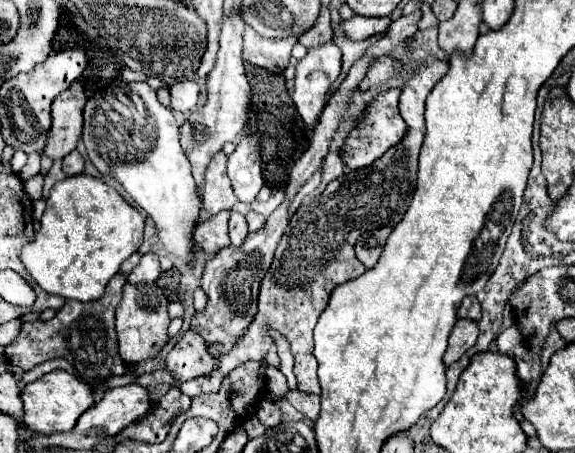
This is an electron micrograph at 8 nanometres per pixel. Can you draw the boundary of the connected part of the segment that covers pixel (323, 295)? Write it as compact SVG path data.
M431 59L405 83L399 99L399 113L407 123L407 133L399 145L391 147L373 165L337 177L327 185L321 195L317 195L309 203L303 203L295 211L275 251L271 269L261 281L257 315L253 317L245 333L229 349L229 353L221 353L217 357L217 369L181 385L181 391L185 395L195 397L201 393L213 393L221 387L221 381L227 377L227 373L233 371L237 365L251 359L265 359L269 351L269 341L273 343L273 339L267 335L267 329L275 329L289 341L291 353L295 357L295 377L299 389L313 395L321 393L317 381L317 361L313 355L313 329L319 315L327 307L331 291L339 283L345 283L365 273L365 267L355 259L353 253L357 231L397 225L405 215L409 201L415 193L417 159L425 133L425 99L431 89L441 81L441 77L445 77L447 69L449 65L445 61Z

